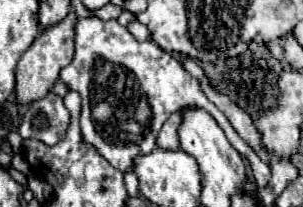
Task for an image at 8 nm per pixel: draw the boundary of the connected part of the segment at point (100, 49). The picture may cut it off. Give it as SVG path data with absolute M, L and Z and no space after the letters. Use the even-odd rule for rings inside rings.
M79 18L77 26L75 26L75 58L73 62L61 70L59 74L59 80L69 88L69 90L75 90L81 94L81 134L83 134L83 140L87 144L91 144L113 168L121 170L121 172L131 172L133 170L133 164L135 164L135 158L139 156L145 156L145 154L151 154L155 148L157 148L157 136L159 136L159 130L161 126L165 124L165 120L185 108L185 106L197 106L206 110L217 121L219 126L223 128L227 140L233 144L233 148L249 160L251 164L251 170L253 170L253 176L255 176L255 182L257 186L265 186L265 182L269 182L269 164L265 164L255 152L253 148L243 142L239 138L239 134L233 130L229 120L225 118L225 115L215 106L211 104L205 94L201 92L199 88L199 82L183 68L183 64L177 60L177 56L161 50L153 40L145 40L145 42L137 42L129 30L125 26L119 26L117 20L109 20L109 22L103 22L99 18ZM97 62L103 62L103 68L97 72L95 70L95 64Z

